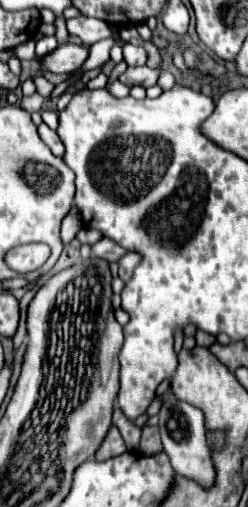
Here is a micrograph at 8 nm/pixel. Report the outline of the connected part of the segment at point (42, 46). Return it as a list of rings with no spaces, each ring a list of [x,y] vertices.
[[[46,36],[46,38],[42,38],[42,40],[38,40],[38,42],[36,42],[36,56],[38,56],[38,58],[42,58],[42,56],[50,54],[56,46],[58,46],[56,36]]]

